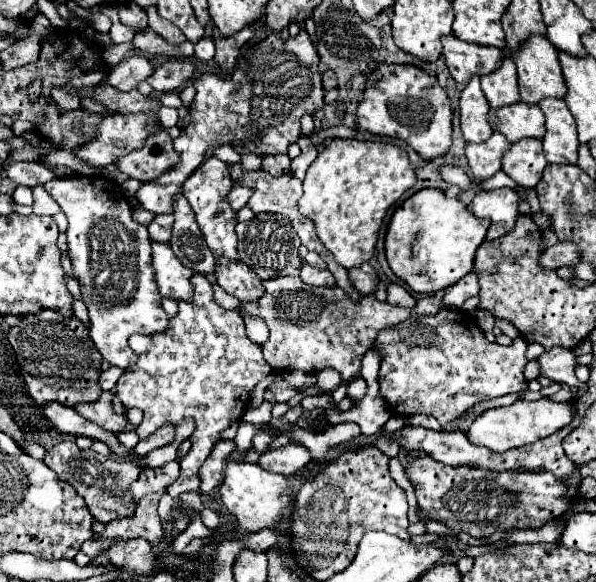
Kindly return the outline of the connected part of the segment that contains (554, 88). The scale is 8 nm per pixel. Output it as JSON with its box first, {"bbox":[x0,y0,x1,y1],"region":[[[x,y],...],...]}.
{"bbox":[511,37,567,105],"region":[[[545,37],[527,39],[511,59],[519,71],[519,89],[525,103],[537,105],[547,97],[563,99],[567,95],[559,51]]]}

